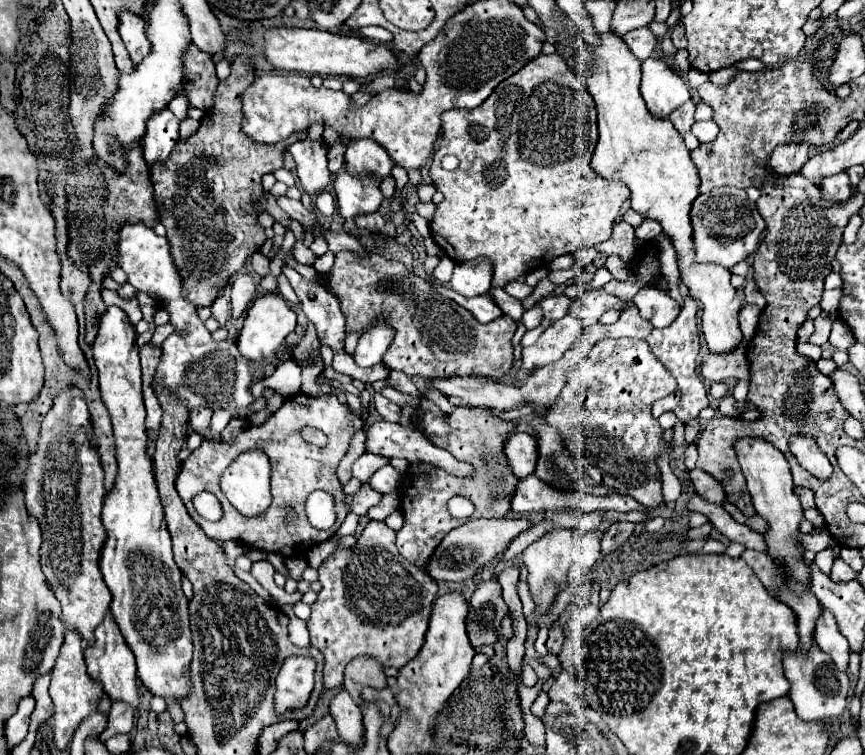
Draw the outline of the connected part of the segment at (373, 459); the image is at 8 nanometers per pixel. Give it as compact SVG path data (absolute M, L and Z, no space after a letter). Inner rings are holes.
M363 453L361 459L357 459L353 463L353 475L359 477L359 481L367 481L377 469L385 467L389 463L389 459L381 457L381 455L373 455L373 453Z

